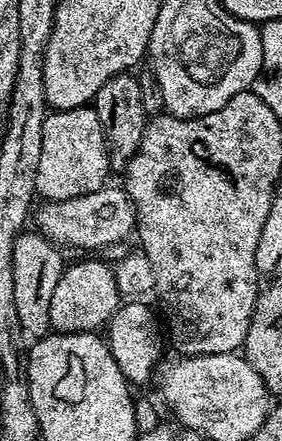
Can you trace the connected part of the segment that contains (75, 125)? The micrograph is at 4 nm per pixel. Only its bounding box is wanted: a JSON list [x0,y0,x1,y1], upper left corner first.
[36,105,110,202]

